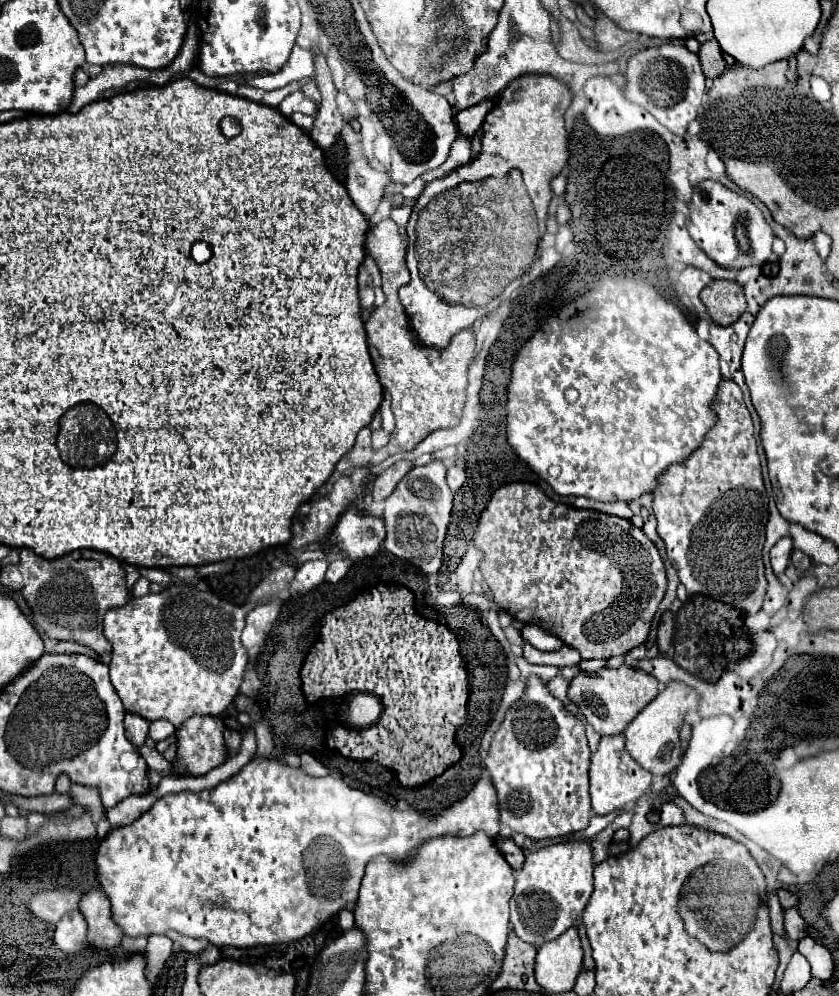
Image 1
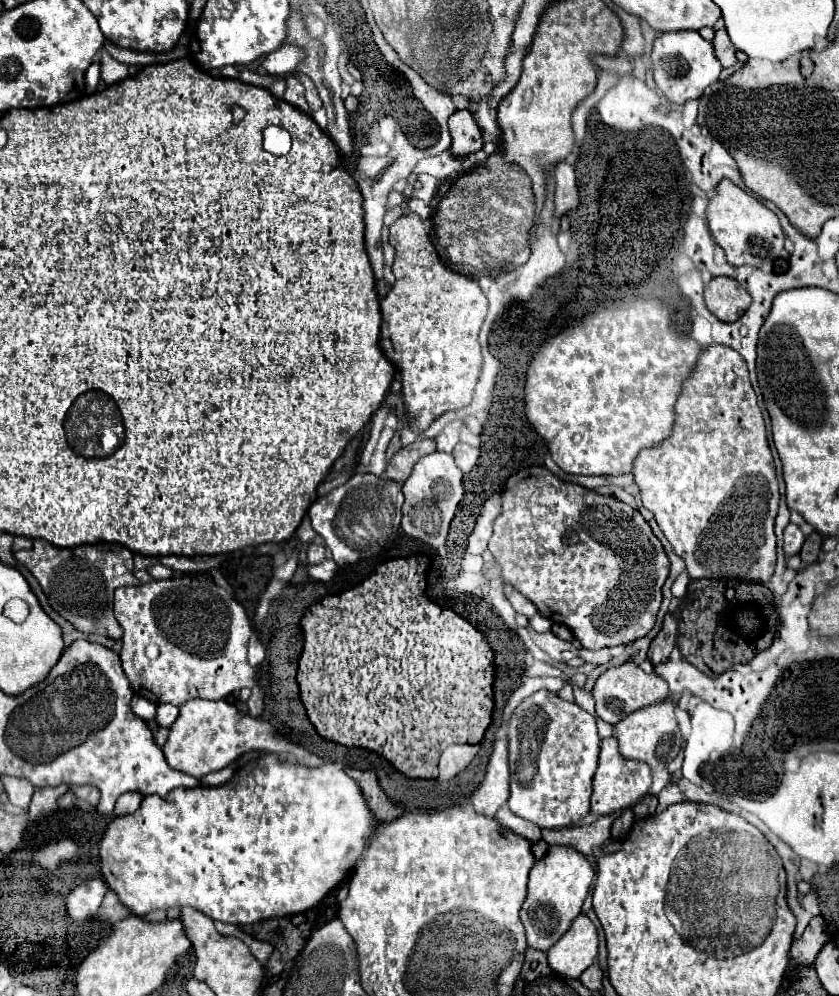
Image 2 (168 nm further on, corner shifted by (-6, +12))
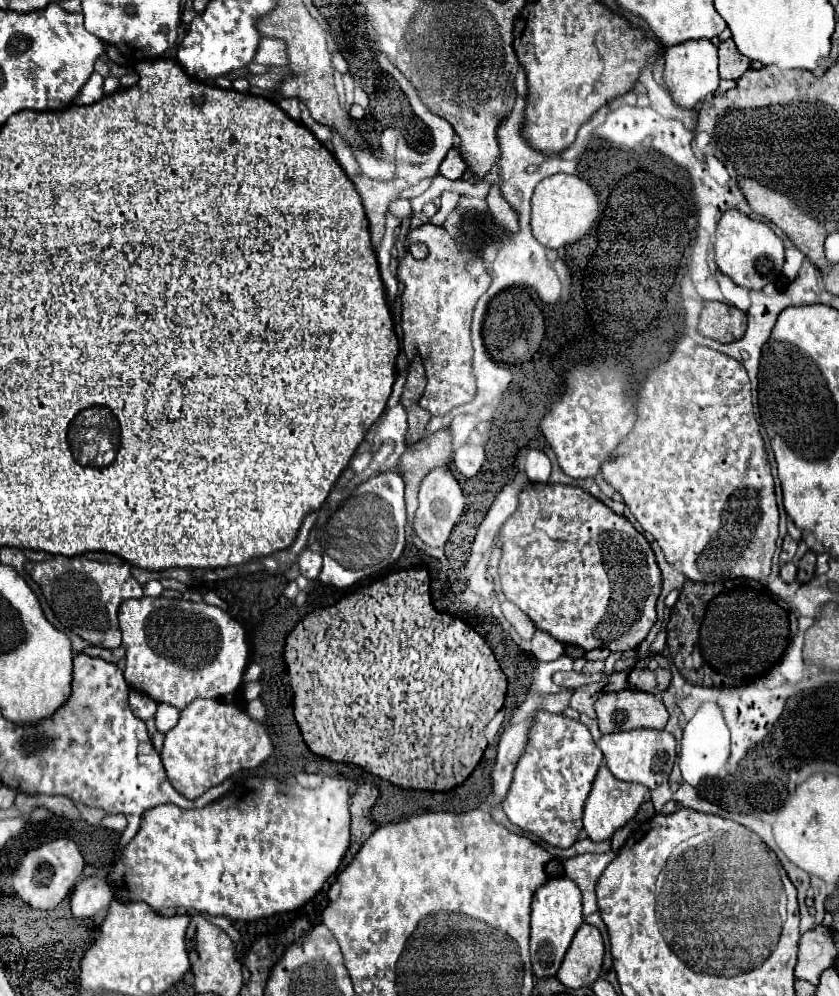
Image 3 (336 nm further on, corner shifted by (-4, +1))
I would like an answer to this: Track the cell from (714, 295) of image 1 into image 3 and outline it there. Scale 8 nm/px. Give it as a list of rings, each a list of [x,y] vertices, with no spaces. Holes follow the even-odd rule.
[[[705,302],[699,316],[699,332],[719,342],[733,342],[743,336],[747,328],[747,314],[723,302]]]

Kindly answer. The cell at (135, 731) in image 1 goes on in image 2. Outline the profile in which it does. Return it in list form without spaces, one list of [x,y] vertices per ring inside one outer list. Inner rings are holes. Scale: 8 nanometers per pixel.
[[[135,695],[133,701],[131,701],[131,709],[133,709],[143,721],[151,721],[151,719],[155,719],[155,709],[157,709],[157,705],[145,701],[145,697]]]

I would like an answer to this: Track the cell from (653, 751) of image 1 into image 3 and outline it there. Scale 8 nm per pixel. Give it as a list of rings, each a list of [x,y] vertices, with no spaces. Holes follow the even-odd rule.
[[[637,728],[629,732],[615,732],[615,734],[603,734],[597,746],[603,750],[609,770],[615,778],[627,780],[627,782],[639,782],[647,786],[649,790],[657,788],[661,782],[665,782],[671,774],[671,768],[677,758],[677,744],[675,738],[669,732],[663,730],[649,730],[649,728]]]

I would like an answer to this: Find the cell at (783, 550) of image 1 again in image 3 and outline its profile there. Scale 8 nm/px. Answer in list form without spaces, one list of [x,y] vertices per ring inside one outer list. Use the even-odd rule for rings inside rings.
[[[787,534],[783,538],[783,546],[781,546],[781,562],[791,562],[797,554],[797,542]]]

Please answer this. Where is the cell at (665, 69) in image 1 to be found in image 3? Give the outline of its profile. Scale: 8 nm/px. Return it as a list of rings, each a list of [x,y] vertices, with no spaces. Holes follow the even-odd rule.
[[[687,40],[675,46],[667,46],[663,50],[665,58],[665,70],[663,80],[669,88],[671,100],[681,108],[695,108],[697,102],[701,102],[707,94],[713,94],[719,86],[719,74],[717,74],[717,48],[709,40]]]

